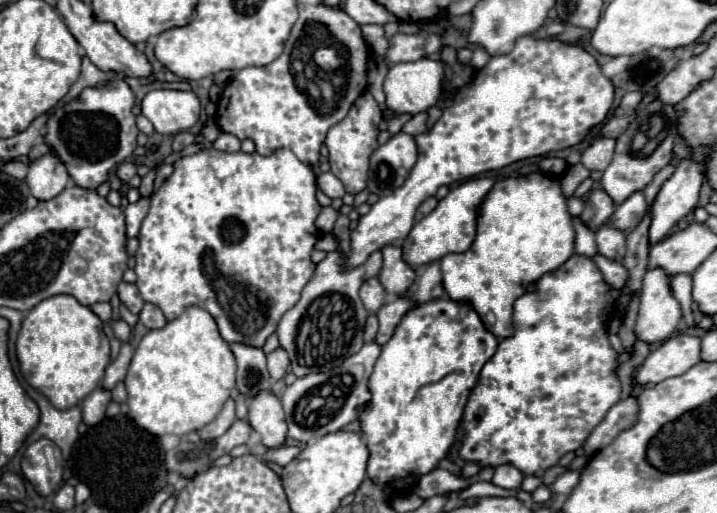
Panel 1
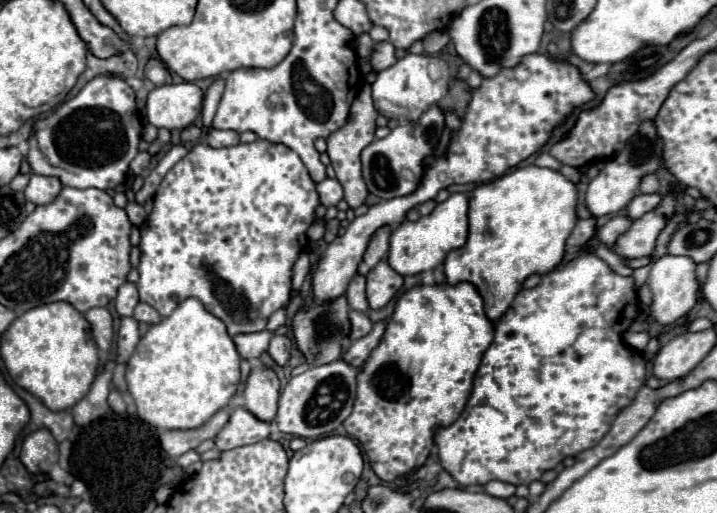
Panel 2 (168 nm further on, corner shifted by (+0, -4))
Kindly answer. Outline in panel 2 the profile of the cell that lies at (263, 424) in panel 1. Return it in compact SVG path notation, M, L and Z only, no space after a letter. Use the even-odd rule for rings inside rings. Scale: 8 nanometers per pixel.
M266 366L252 368L244 388L246 408L254 412L254 416L258 416L260 420L272 422L274 412L278 410L278 396L280 396L280 382L276 372Z

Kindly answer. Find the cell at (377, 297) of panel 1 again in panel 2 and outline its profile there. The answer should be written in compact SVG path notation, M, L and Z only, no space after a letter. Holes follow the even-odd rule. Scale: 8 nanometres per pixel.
M356 274L352 278L352 282L348 284L346 300L348 300L348 306L352 310L358 310L358 312L368 310L368 304L366 304L366 278L362 274Z

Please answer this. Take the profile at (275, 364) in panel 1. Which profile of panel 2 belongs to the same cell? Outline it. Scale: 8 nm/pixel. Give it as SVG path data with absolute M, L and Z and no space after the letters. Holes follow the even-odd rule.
M274 334L272 340L270 340L270 346L268 346L268 352L270 352L270 356L274 358L276 364L284 366L288 362L290 348L292 348L290 336L286 336L286 334Z

